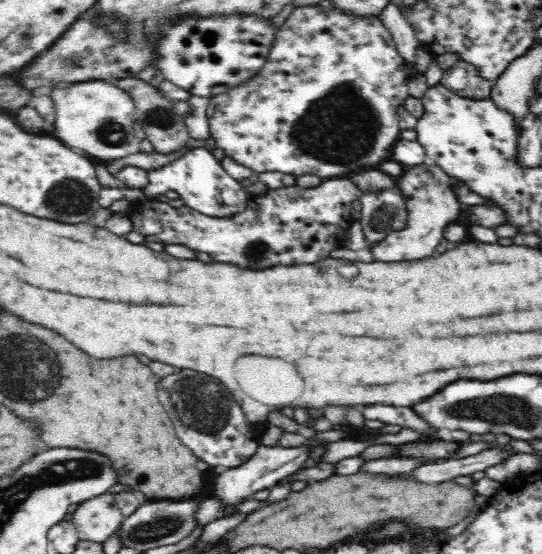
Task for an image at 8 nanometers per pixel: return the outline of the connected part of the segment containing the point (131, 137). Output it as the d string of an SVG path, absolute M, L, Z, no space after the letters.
M99 79L65 83L51 89L51 99L57 111L55 135L67 147L77 147L104 163L139 152L140 140L133 128L137 109L133 98L123 88Z

